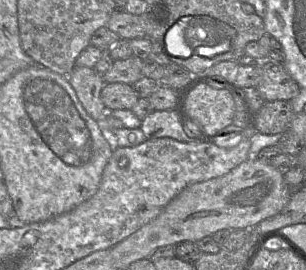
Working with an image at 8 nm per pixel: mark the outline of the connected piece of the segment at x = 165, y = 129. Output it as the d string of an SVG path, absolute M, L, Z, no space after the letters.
M172 109L152 111L143 119L140 128L146 140L168 137L180 142L194 142L194 139L184 132Z

